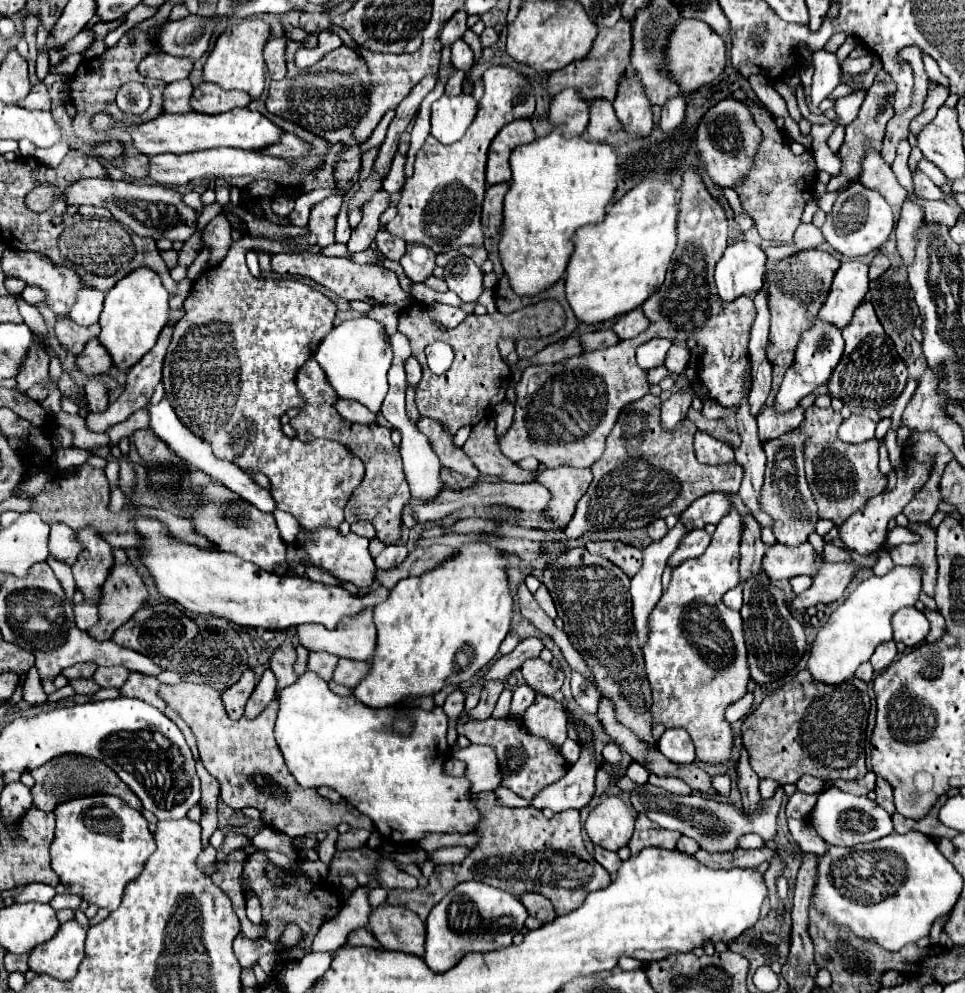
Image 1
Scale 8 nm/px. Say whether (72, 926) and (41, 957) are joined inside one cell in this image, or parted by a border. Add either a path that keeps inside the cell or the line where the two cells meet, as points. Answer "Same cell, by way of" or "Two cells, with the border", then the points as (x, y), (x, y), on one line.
Same cell, by way of (61, 946)

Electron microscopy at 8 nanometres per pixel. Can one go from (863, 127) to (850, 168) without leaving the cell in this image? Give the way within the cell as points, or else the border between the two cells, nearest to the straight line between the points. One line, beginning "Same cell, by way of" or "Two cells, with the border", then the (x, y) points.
Same cell, by way of (857, 146)

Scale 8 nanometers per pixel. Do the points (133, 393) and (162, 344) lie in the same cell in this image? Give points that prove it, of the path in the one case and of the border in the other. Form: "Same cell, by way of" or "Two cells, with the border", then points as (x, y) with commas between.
Same cell, by way of (150, 371)

